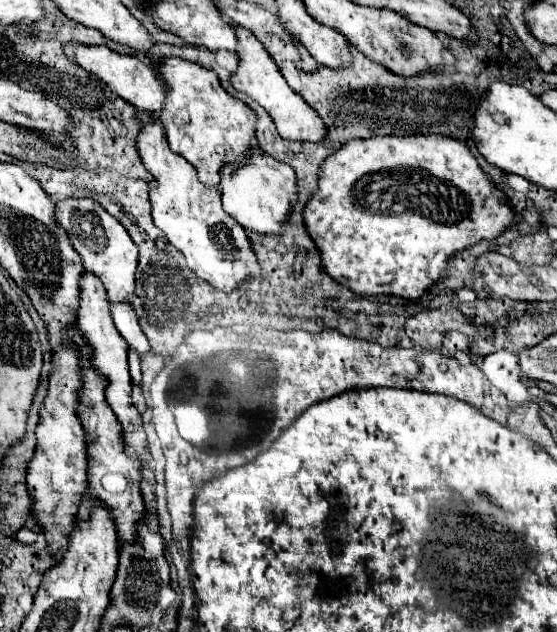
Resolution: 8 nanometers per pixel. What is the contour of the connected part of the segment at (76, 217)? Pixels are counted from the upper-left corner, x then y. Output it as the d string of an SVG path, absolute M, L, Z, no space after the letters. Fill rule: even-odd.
M65 198L55 202L57 222L65 228L73 248L79 252L85 270L91 270L101 278L109 302L129 302L135 292L135 268L137 268L137 246L127 234L125 226L117 222L101 204L91 198Z

